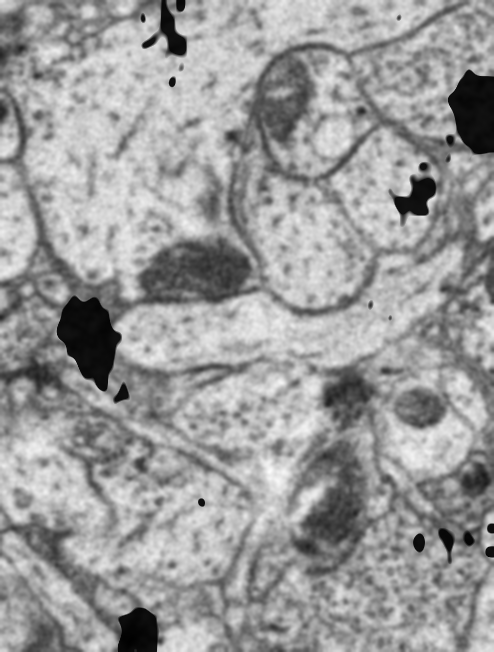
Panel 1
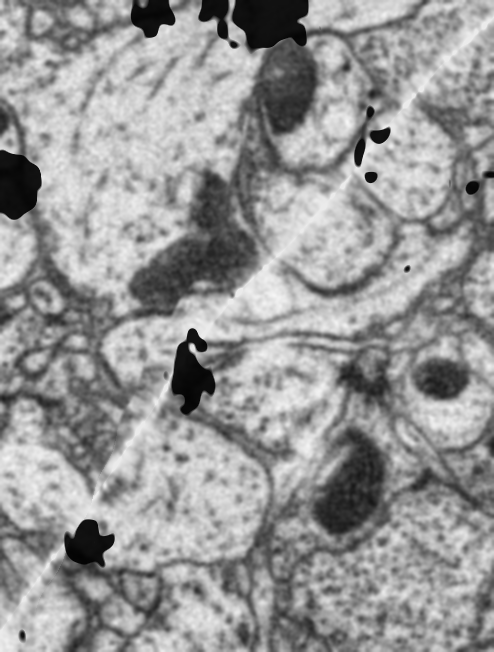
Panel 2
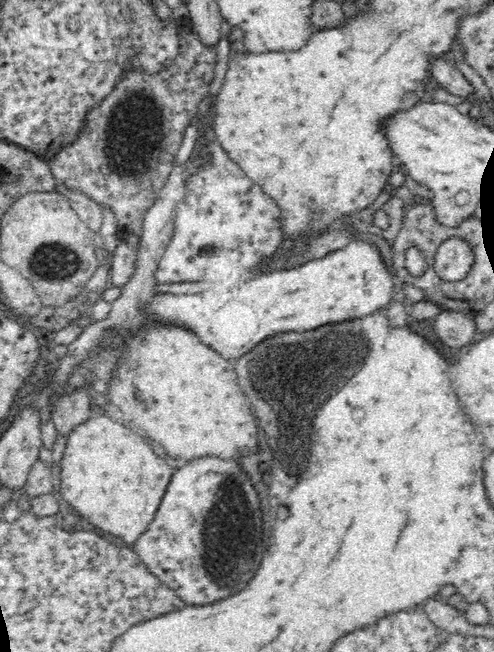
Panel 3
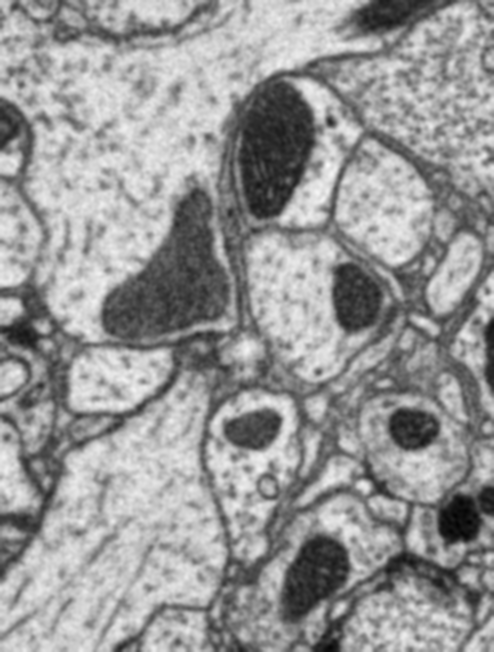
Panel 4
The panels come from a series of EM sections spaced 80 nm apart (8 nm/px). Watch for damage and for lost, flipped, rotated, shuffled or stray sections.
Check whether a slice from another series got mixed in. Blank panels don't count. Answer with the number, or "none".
none

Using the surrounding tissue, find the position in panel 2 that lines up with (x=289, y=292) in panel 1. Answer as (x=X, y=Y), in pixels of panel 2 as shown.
(x=305, y=263)

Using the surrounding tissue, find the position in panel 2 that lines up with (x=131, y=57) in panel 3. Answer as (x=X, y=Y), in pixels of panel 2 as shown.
(x=342, y=575)

